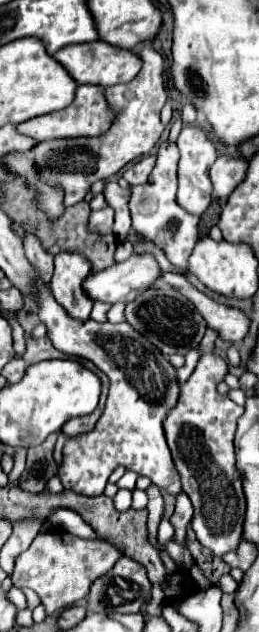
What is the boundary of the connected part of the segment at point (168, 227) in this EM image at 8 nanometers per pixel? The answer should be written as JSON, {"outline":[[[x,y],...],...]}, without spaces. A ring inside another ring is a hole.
{"outline":[[[161,144],[159,146],[159,156],[157,164],[143,186],[133,186],[131,188],[131,200],[129,200],[129,210],[131,210],[132,227],[141,232],[145,238],[153,240],[159,248],[163,248],[167,260],[177,266],[185,268],[187,258],[193,250],[193,246],[199,240],[199,218],[193,214],[185,214],[181,206],[175,202],[175,192],[177,192],[177,160],[179,160],[179,150],[175,144]]]}

